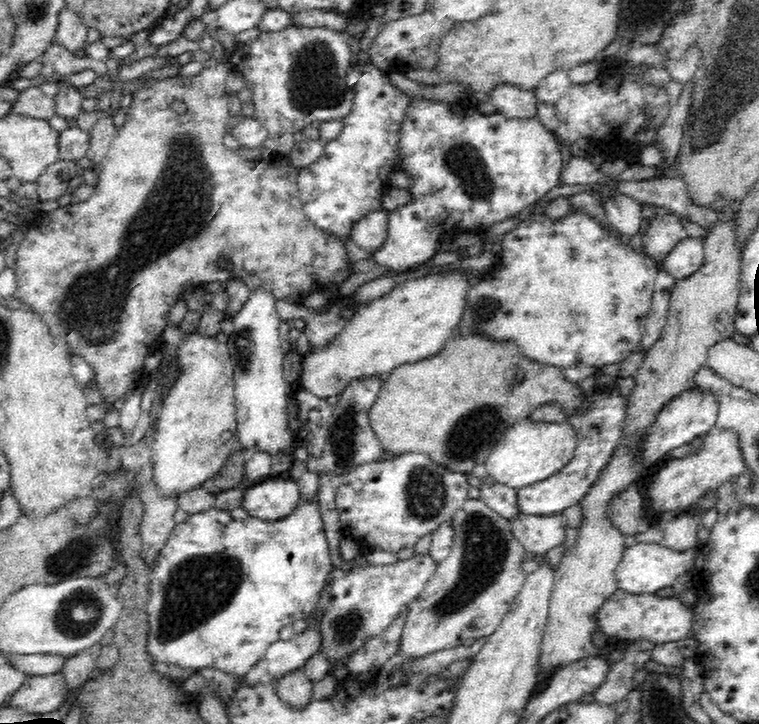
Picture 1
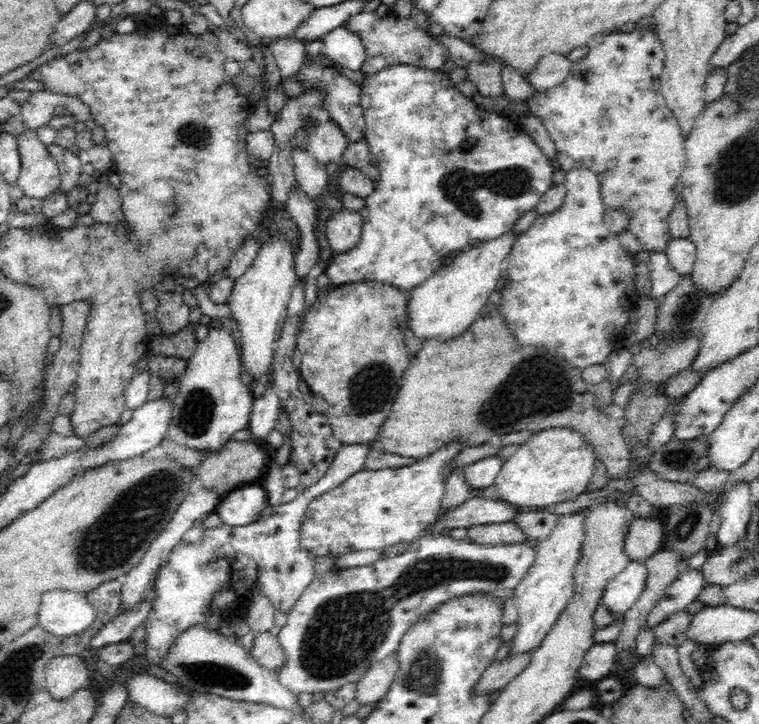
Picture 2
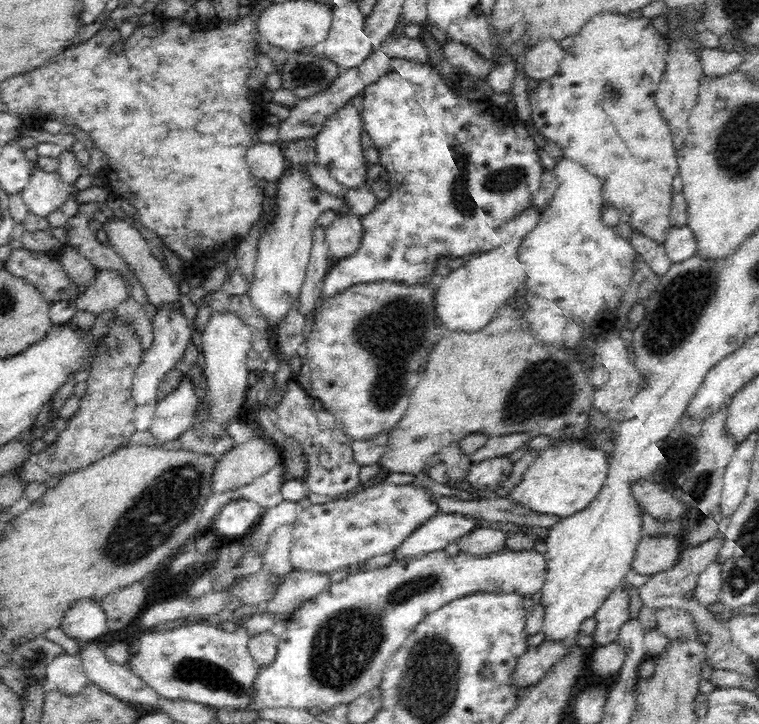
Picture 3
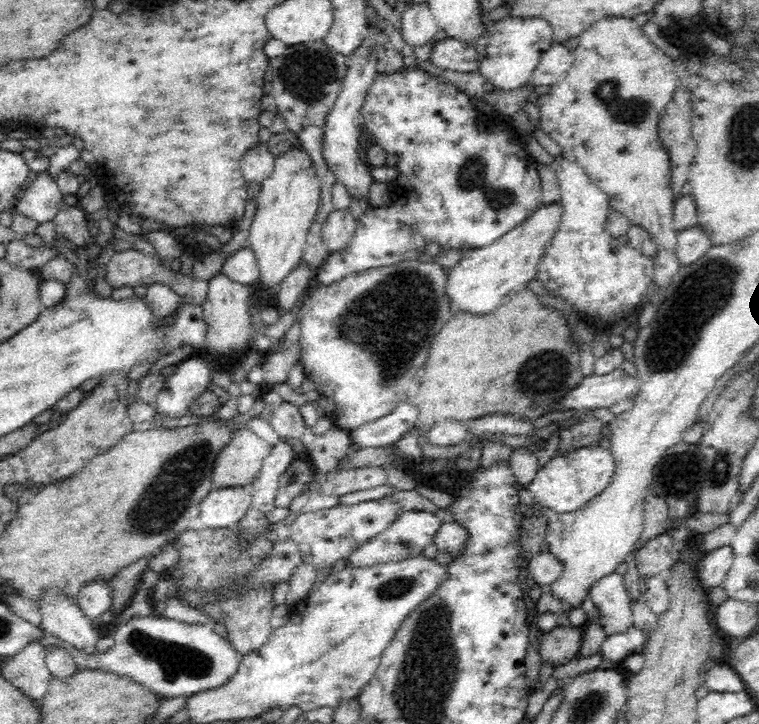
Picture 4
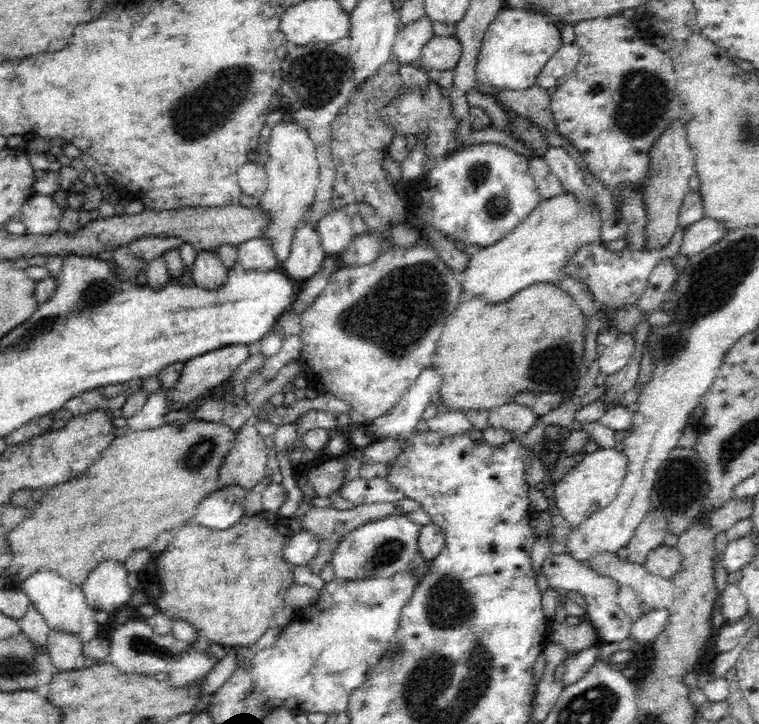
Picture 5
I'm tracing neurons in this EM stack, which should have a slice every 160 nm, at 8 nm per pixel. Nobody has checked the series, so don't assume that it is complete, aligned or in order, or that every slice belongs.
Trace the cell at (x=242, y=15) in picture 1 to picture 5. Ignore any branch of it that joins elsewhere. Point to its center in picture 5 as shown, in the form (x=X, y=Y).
(x=322, y=20)

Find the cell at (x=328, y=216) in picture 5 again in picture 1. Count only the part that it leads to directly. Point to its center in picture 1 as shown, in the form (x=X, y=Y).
(x=371, y=232)

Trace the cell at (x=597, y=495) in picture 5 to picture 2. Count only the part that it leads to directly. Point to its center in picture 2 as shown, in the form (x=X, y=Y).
(x=554, y=467)

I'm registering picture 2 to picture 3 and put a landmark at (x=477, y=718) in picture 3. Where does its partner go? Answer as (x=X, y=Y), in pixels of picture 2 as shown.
(x=472, y=711)

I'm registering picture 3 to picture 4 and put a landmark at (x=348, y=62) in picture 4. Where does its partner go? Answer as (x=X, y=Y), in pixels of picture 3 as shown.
(x=353, y=69)

